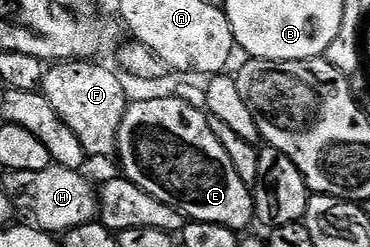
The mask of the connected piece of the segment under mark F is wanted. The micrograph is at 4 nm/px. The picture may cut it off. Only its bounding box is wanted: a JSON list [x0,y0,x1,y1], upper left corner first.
[41,60,129,157]

